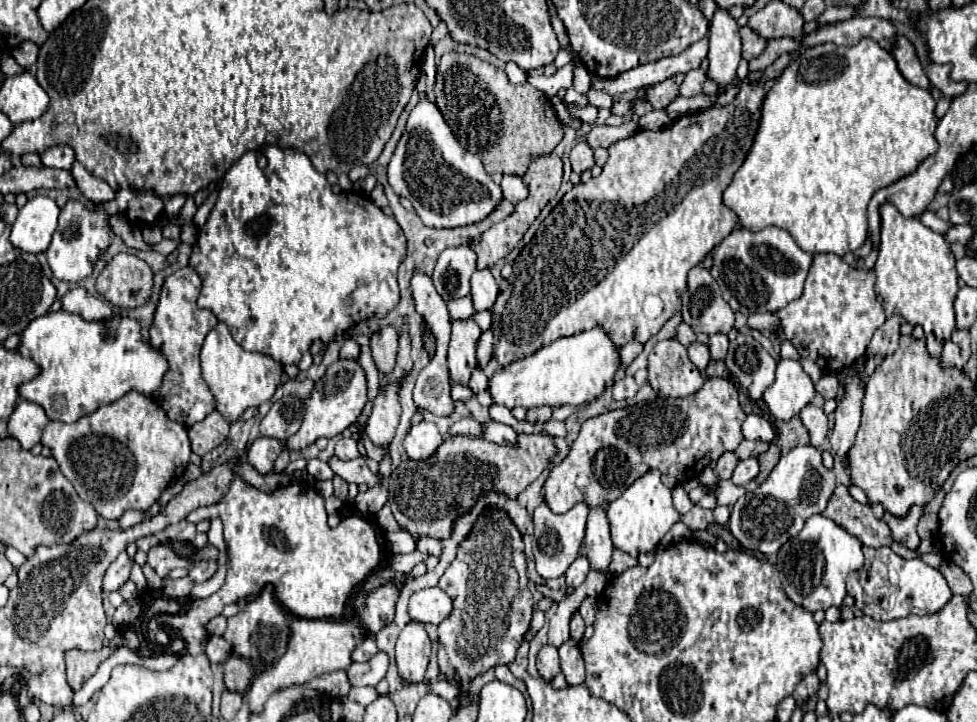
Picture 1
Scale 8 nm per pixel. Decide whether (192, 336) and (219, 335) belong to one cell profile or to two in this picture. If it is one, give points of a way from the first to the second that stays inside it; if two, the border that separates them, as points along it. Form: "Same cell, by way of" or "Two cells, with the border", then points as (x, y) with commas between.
Two cells, with the border (215, 409), (214, 395), (210, 388), (208, 388), (206, 381), (202, 378), (200, 354), (208, 332), (214, 326), (217, 326), (219, 322)

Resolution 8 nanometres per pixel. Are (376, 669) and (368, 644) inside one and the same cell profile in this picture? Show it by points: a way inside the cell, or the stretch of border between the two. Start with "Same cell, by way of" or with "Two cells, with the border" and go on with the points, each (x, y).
Two cells, with the border (353, 663), (369, 662), (379, 651)

